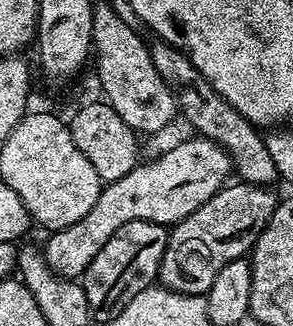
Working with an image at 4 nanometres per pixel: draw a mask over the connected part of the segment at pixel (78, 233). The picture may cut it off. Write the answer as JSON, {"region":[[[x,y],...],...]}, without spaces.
{"region":[[[190,137],[177,143],[172,150],[165,151],[160,158],[133,167],[129,176],[121,176],[121,180],[106,183],[93,203],[93,208],[89,208],[89,212],[85,212],[77,224],[69,224],[69,228],[54,231],[48,237],[51,239],[47,242],[47,250],[45,246],[45,257],[52,270],[65,278],[82,279],[89,264],[93,264],[93,256],[105,248],[109,236],[113,236],[117,228],[133,220],[170,227],[185,220],[185,216],[197,212],[205,200],[222,190],[233,174],[230,156],[209,138]]]}

